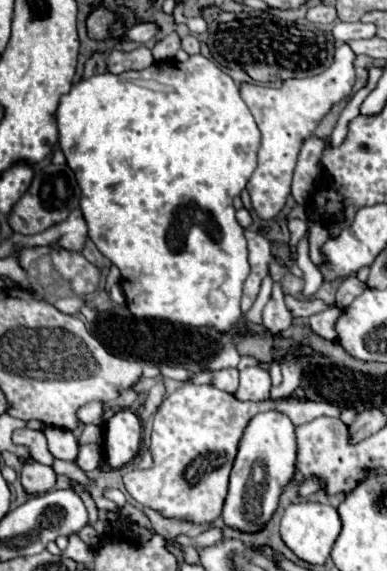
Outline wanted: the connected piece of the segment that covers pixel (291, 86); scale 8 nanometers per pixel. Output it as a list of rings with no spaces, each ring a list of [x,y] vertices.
[[[343,44],[335,50],[333,64],[323,70],[323,74],[315,74],[311,78],[289,78],[279,88],[267,88],[249,82],[241,84],[241,98],[251,110],[263,136],[257,154],[259,164],[247,182],[247,190],[251,194],[251,210],[261,220],[273,220],[279,216],[291,192],[291,176],[301,144],[315,132],[321,118],[329,114],[335,104],[349,98],[355,84],[355,58],[355,52]]]

